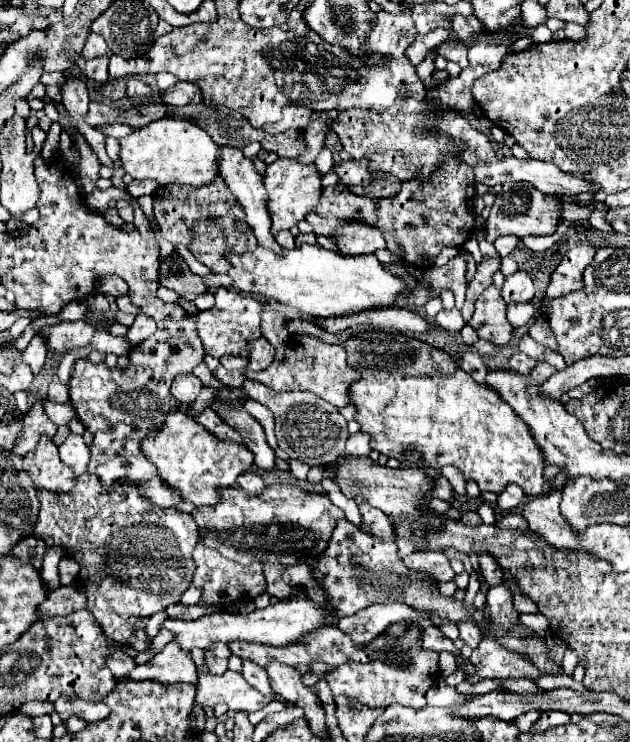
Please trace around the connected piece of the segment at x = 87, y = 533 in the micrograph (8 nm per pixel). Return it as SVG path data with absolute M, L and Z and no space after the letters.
M77 478L75 488L67 494L39 490L39 518L33 534L47 544L63 546L73 560L81 564L79 582L89 598L87 608L93 612L95 620L111 640L123 642L135 652L151 650L151 638L143 626L131 624L129 616L151 616L171 604L177 604L181 594L189 588L195 572L193 548L199 542L199 526L195 524L193 516L151 504L135 486L117 484L111 492L103 492L97 478Z

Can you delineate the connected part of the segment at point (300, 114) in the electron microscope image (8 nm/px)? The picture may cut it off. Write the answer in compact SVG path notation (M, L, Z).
M285 106L283 108L283 118L279 122L275 122L275 124L265 124L263 130L269 132L269 134L279 134L279 132L285 132L289 128L305 130L307 124L309 124L309 116L311 116L311 110L307 110L307 108Z

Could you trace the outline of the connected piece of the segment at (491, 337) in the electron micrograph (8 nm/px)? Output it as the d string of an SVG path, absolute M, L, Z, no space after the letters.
M489 286L477 298L469 326L477 332L479 338L485 338L493 344L505 344L511 340L513 326L507 320L507 304L501 298L501 290Z

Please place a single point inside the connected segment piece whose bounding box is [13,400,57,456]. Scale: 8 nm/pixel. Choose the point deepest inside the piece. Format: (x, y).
(36, 424)

